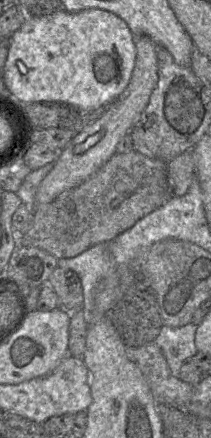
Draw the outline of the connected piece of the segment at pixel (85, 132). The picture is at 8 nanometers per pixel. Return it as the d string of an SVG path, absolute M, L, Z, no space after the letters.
M135 36L136 61L131 79L123 93L104 107L103 115L76 133L60 152L53 169L41 182L36 193L36 205L52 202L61 193L75 188L98 171L115 153L120 139L130 133L145 110L158 82L157 45L147 36Z

